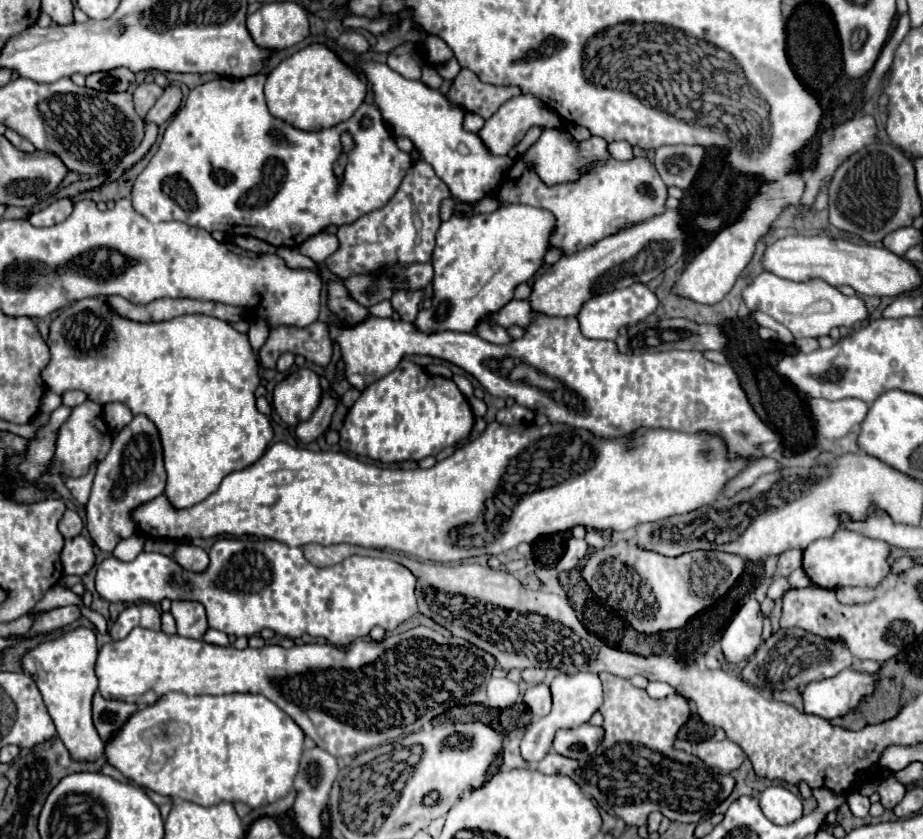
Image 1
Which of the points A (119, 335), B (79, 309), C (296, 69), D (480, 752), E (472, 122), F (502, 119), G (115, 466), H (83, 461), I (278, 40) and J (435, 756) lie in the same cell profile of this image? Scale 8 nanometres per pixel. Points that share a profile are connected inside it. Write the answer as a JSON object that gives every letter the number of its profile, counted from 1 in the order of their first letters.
{"A":1,"B":1,"C":2,"D":3,"E":4,"F":5,"G":6,"H":7,"I":8,"J":3}

